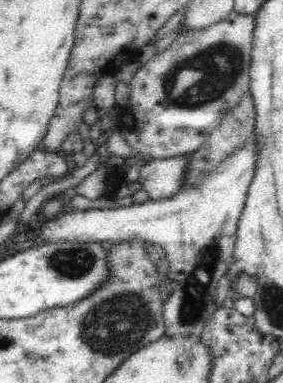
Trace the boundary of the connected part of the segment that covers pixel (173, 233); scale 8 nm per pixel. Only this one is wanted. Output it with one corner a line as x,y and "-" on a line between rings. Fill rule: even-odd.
252,135
243,148
232,152
214,168
215,172
207,174
193,188
183,188
170,198
157,202
133,203
123,208
68,210
55,220
45,222
37,238
41,244
137,240
150,245
161,245
168,260
165,282
171,288
162,307
166,327
163,336
171,339
199,339
207,322
212,320
213,314
220,307
216,303
216,292
221,277
234,261
237,224
245,205
255,164
255,135

